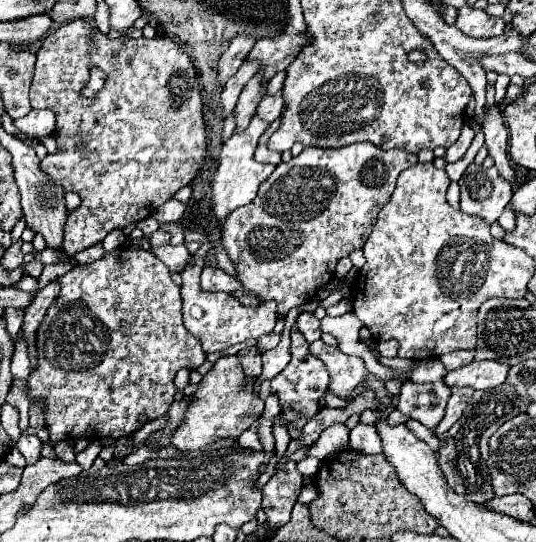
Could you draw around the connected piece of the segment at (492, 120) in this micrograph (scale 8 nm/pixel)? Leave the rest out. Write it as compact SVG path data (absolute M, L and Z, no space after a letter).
M498 103L492 109L484 109L484 113L486 113L486 119L484 119L484 135L486 135L488 155L494 159L500 177L506 179L514 187L516 185L516 173L510 167L510 159L508 159L508 151L506 151L508 131L506 131L504 119L500 115Z

